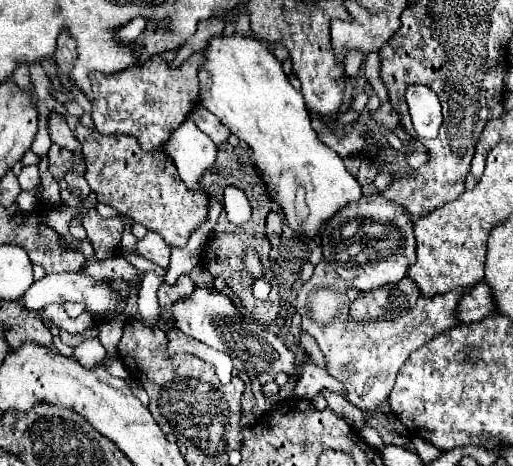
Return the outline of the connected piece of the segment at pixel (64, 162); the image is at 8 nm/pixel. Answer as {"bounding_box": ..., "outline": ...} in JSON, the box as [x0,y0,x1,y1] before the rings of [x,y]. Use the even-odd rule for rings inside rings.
{"bounding_box":[49,144,85,180],"outline":[[[57,144],[51,146],[49,150],[49,172],[55,180],[63,178],[67,172],[77,172],[77,174],[85,174],[85,162],[83,156],[77,152],[69,152],[65,148],[59,148]]]}

